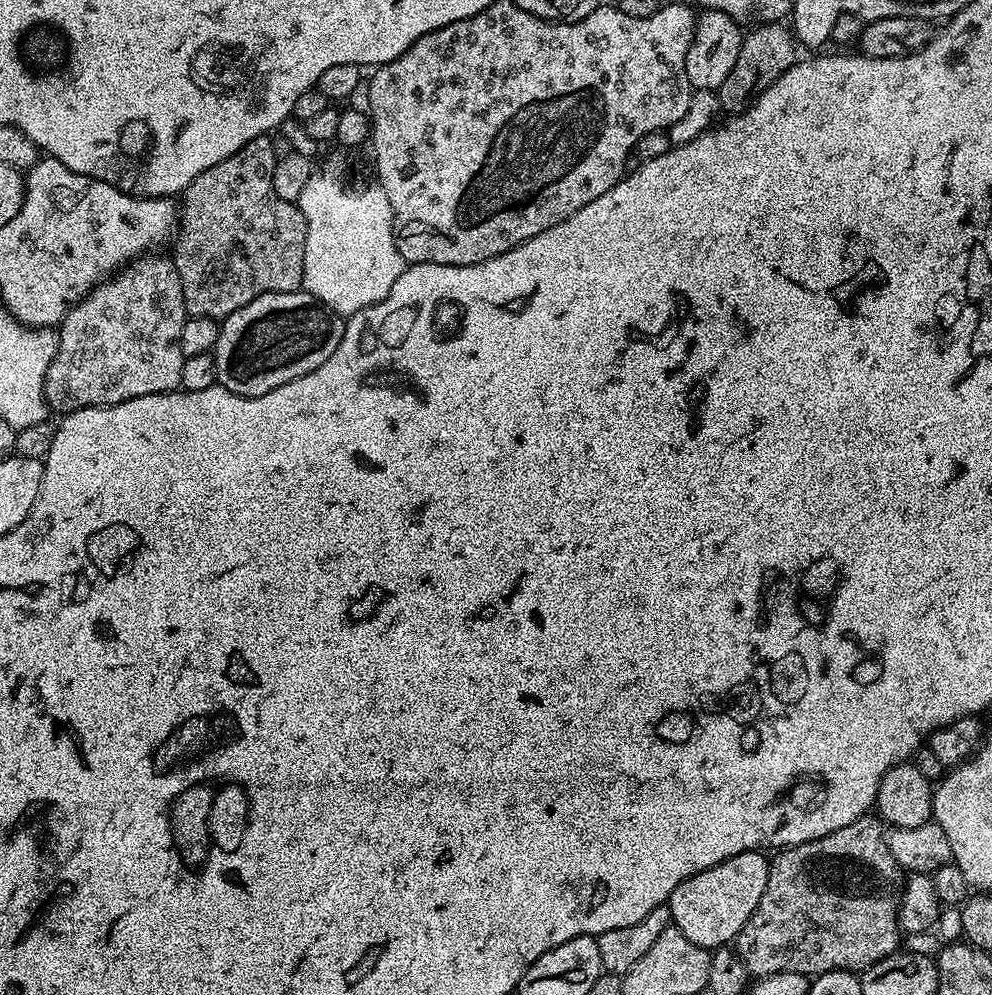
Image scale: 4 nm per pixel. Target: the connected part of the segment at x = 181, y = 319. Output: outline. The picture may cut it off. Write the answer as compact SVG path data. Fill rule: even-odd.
M145 254L139 260L132 261L127 268L116 273L115 276L99 283L84 299L73 304L64 316L64 321L58 326L60 345L54 354L54 362L50 362L50 370L46 370L46 382L44 383L44 403L49 409L60 411L60 414L77 412L80 408L105 408L107 404L121 404L130 398L142 398L146 394L162 394L163 392L175 392L180 388L182 378L182 326L188 321L188 311L184 309L182 298L182 282L178 278L178 270L175 263L164 254Z

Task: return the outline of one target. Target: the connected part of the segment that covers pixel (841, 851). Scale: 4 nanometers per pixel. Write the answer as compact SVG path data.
M876 814L859 816L850 826L842 826L842 830L834 830L834 834L814 842L779 849L768 866L762 902L758 902L754 914L736 935L736 952L746 962L748 973L756 978L779 972L797 972L809 978L830 970L865 972L874 962L901 947L898 909L905 879L905 873L890 854L886 825Z

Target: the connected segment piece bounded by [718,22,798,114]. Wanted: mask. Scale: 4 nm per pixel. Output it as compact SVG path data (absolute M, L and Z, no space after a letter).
M780 22L762 23L764 24L758 25L752 33L749 31L745 35L742 46L738 50L738 59L735 60L726 82L722 82L718 90L720 107L725 113L745 112L752 105L753 100L761 96L771 84L778 82L778 78L786 74L786 70L790 70L790 66L798 59L798 53L796 53L798 44L793 33Z

